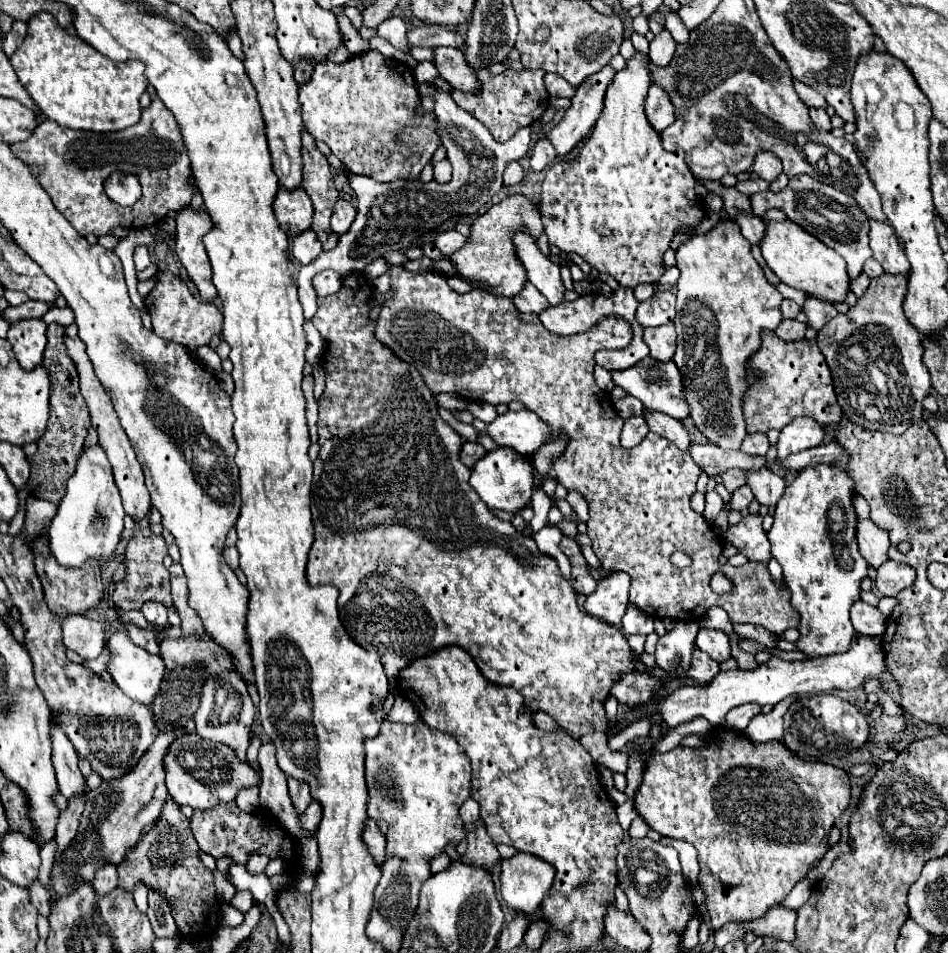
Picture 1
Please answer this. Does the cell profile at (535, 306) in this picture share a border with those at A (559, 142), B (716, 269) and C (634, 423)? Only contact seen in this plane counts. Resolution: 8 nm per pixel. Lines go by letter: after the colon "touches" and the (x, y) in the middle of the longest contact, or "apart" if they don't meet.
A: apart
B: apart
C: apart

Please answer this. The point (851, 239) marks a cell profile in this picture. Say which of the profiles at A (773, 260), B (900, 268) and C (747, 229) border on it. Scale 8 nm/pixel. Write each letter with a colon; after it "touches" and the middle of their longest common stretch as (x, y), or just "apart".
A: touches (823, 244)
B: touches (868, 238)
C: touches (755, 214)

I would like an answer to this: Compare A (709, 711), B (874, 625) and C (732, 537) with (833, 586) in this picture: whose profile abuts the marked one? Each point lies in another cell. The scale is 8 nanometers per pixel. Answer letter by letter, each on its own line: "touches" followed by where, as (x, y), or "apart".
A: touches (835, 653)
B: touches (850, 615)
C: touches (769, 543)

